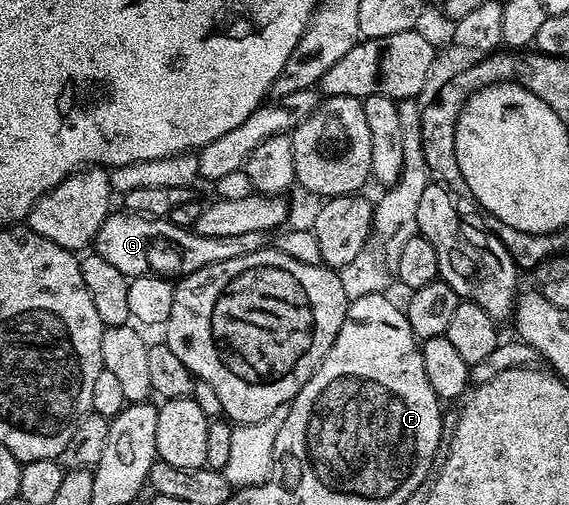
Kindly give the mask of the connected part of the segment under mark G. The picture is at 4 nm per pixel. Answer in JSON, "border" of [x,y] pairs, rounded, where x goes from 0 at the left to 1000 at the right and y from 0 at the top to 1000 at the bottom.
{"border":[[[195,422],[181,438],[167,475],[167,503],[202,525],[202,533],[227,547],[228,554],[264,539],[311,537],[318,545],[334,545],[364,525],[406,517],[406,509],[467,495],[476,481],[471,457],[420,461],[420,469],[357,469],[343,453],[299,442],[295,432],[265,434],[260,426],[211,424]]]}

